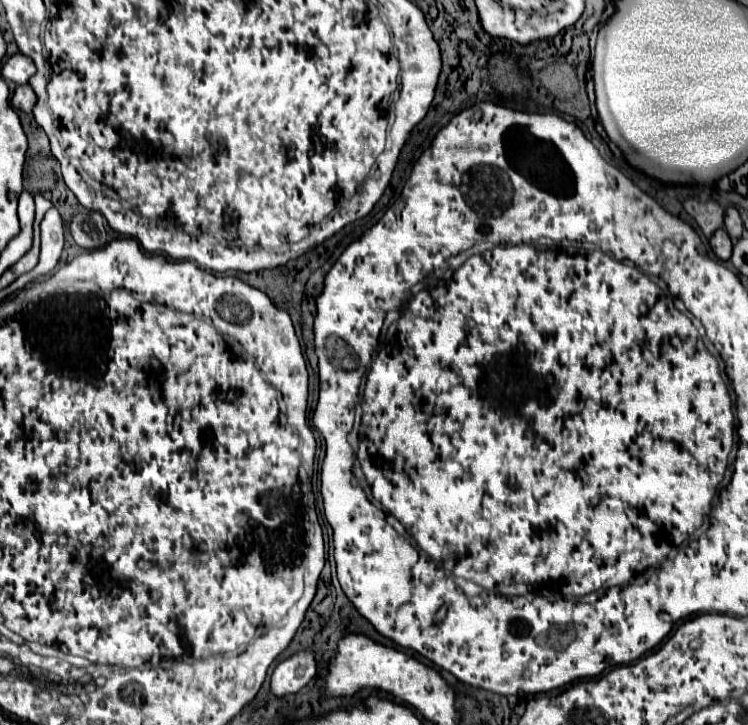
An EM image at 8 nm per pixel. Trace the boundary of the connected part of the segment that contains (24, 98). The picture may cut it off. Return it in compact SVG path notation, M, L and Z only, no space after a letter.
M28 84L26 86L18 86L16 92L14 92L14 96L12 96L12 106L18 108L18 110L22 110L22 112L32 112L34 104L36 104L34 90Z

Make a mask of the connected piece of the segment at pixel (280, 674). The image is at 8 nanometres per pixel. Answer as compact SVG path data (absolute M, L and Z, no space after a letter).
M300 652L280 662L270 678L270 694L284 698L304 688L316 674L316 662L312 652Z

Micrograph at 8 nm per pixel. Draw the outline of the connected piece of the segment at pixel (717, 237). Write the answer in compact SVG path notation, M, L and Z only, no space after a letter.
M716 230L714 236L710 238L710 246L712 246L712 252L720 258L720 260L730 260L732 256L732 242L730 242L730 236L726 234L726 230Z

